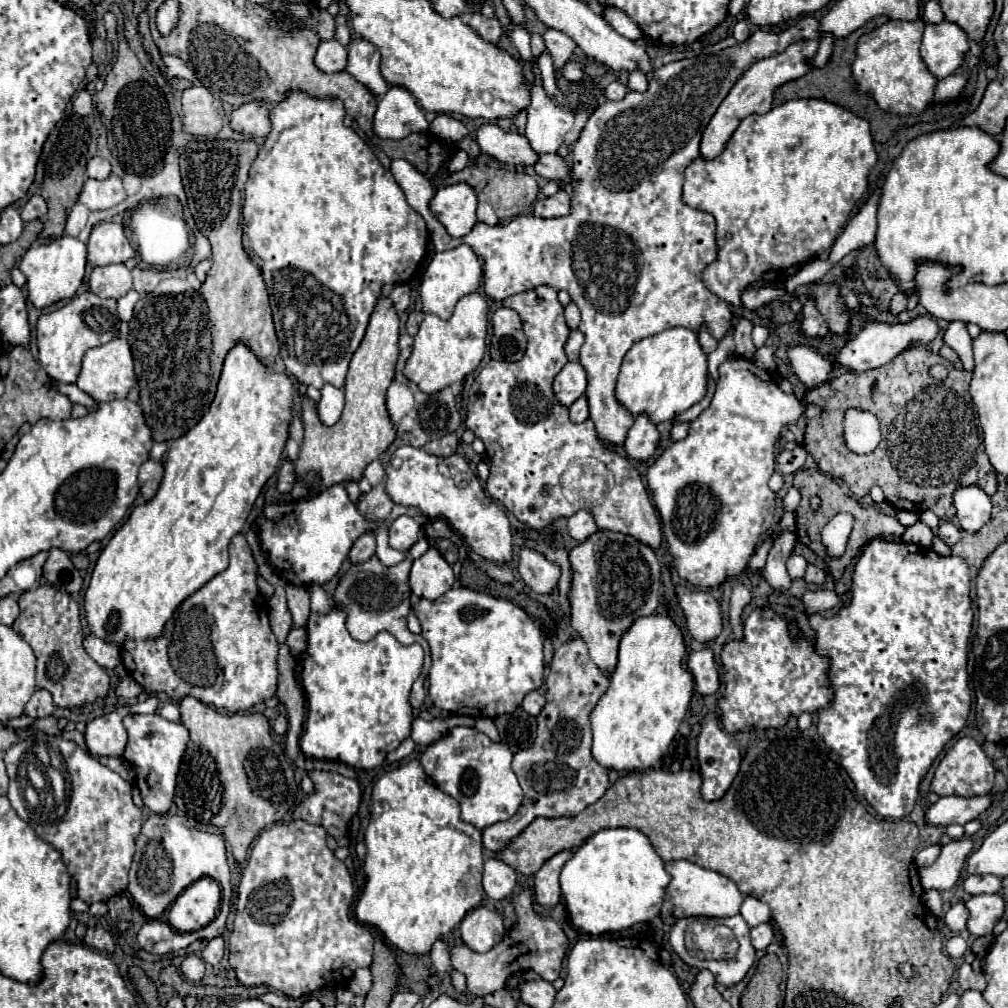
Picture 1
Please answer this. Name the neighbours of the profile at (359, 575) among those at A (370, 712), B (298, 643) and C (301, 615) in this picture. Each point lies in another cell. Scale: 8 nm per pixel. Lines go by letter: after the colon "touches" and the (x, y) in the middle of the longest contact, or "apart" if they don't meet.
A: touches (395, 639)
B: apart
C: apart

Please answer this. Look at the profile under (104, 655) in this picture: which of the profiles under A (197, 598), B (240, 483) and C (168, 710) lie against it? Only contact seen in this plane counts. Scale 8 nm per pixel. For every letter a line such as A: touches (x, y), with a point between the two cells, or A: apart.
A: touches (120, 655)
B: touches (104, 641)
C: apart

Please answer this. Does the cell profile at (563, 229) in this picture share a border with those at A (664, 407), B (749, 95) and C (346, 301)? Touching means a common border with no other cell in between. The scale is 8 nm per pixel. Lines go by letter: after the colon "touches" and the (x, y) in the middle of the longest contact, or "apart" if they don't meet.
A: touches (625, 354)
B: touches (747, 70)
C: touches (409, 204)

